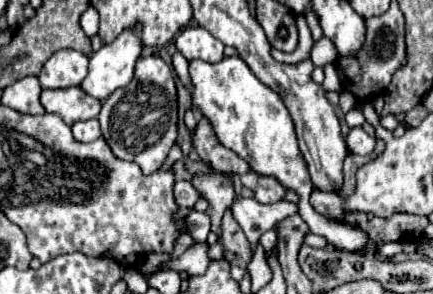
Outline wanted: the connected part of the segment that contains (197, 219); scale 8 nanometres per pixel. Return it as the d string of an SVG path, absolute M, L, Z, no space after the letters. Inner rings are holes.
M191 211L187 217L185 217L185 227L189 231L189 235L195 239L195 241L207 241L207 235L211 231L211 219L207 213L199 213L199 211Z

